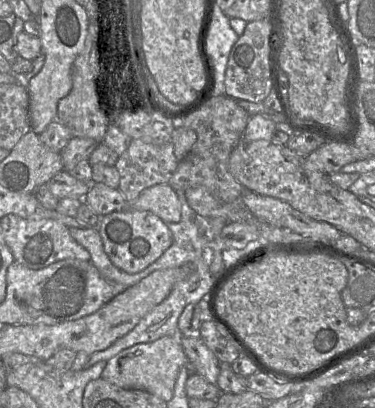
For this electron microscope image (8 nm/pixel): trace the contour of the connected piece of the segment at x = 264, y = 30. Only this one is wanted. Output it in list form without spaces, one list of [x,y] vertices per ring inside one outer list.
[[[255,20],[247,23],[245,30],[232,46],[225,71],[225,95],[235,100],[263,102],[272,89],[269,64],[270,20]]]

